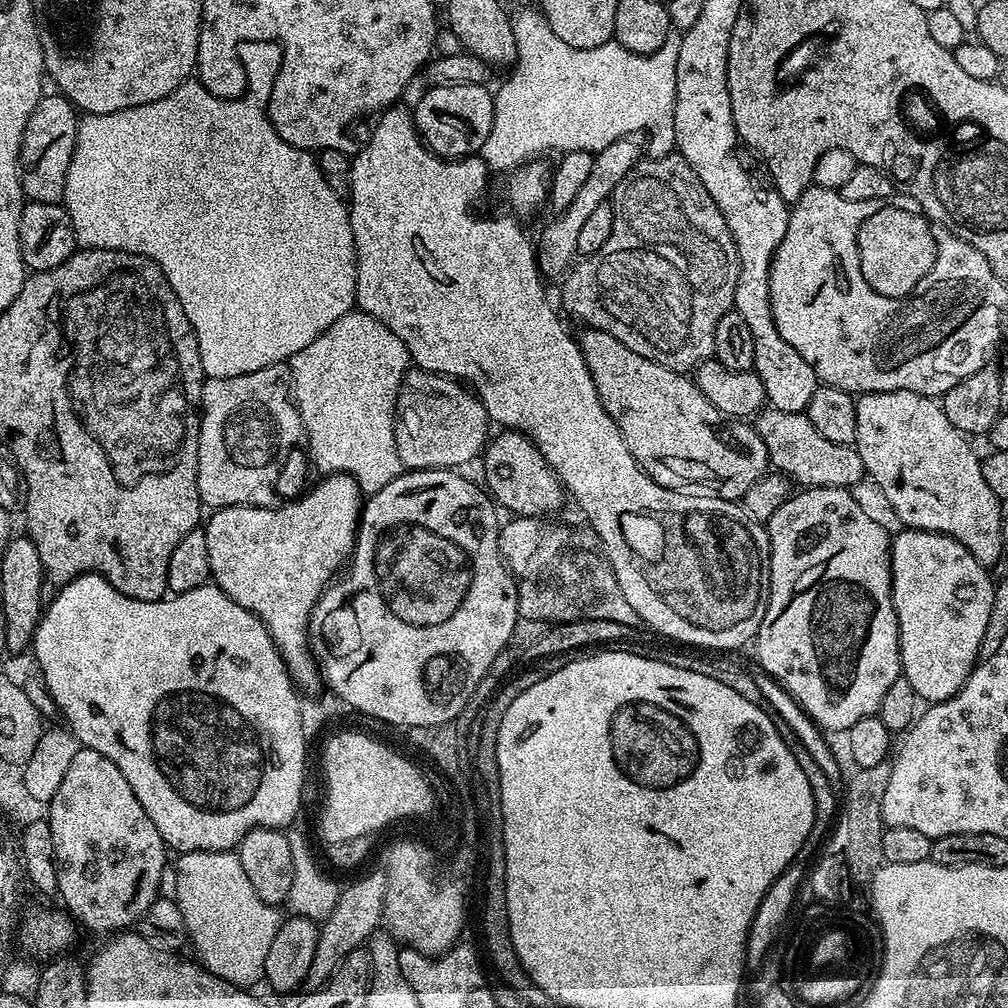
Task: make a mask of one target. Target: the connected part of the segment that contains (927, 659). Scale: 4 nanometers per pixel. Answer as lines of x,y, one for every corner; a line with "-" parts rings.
905,527
904,532
900,532
891,537
892,541
892,601
894,602
894,614
898,618
898,638
900,639
900,671
903,679
910,682
910,686
914,686
914,690
919,694
921,701
935,702
938,700
948,700
954,694
958,694
958,690
962,690
962,686
968,681
968,675
972,673
980,660
980,643
982,642
982,634
986,634
986,622
990,622
990,606
994,602
994,580
990,575
989,569
983,568
978,562
978,558
974,558
974,554
970,554
970,550
966,550
966,546
962,546
962,542
958,542
954,538
950,538
941,532
927,532
921,528

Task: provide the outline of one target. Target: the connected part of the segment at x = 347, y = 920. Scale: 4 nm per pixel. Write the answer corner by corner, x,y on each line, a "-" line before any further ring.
383,871
372,872
361,880
353,882
349,888
340,888
340,897
336,900
334,910
319,925
320,937
318,946
314,950
314,962
310,966
306,984
309,989
321,988
334,974
334,970
352,952
367,945
371,934
379,929
384,915
384,895
388,877

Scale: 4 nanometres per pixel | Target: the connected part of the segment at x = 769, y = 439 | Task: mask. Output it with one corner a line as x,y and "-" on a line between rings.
768,406
755,417
754,427
768,451
769,465
777,473
793,481
796,479
800,486
852,490
860,479
865,479
864,463
855,447
822,438
804,412
787,412

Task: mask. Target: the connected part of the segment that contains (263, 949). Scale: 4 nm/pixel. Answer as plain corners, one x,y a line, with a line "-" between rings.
198,850
181,852
175,858
175,902
182,910
184,931
196,947
199,963
236,988
248,990
253,987
251,984
261,983
270,942
274,942
274,934
280,928
281,913
254,894
254,886
250,886
250,878
246,878
235,851

